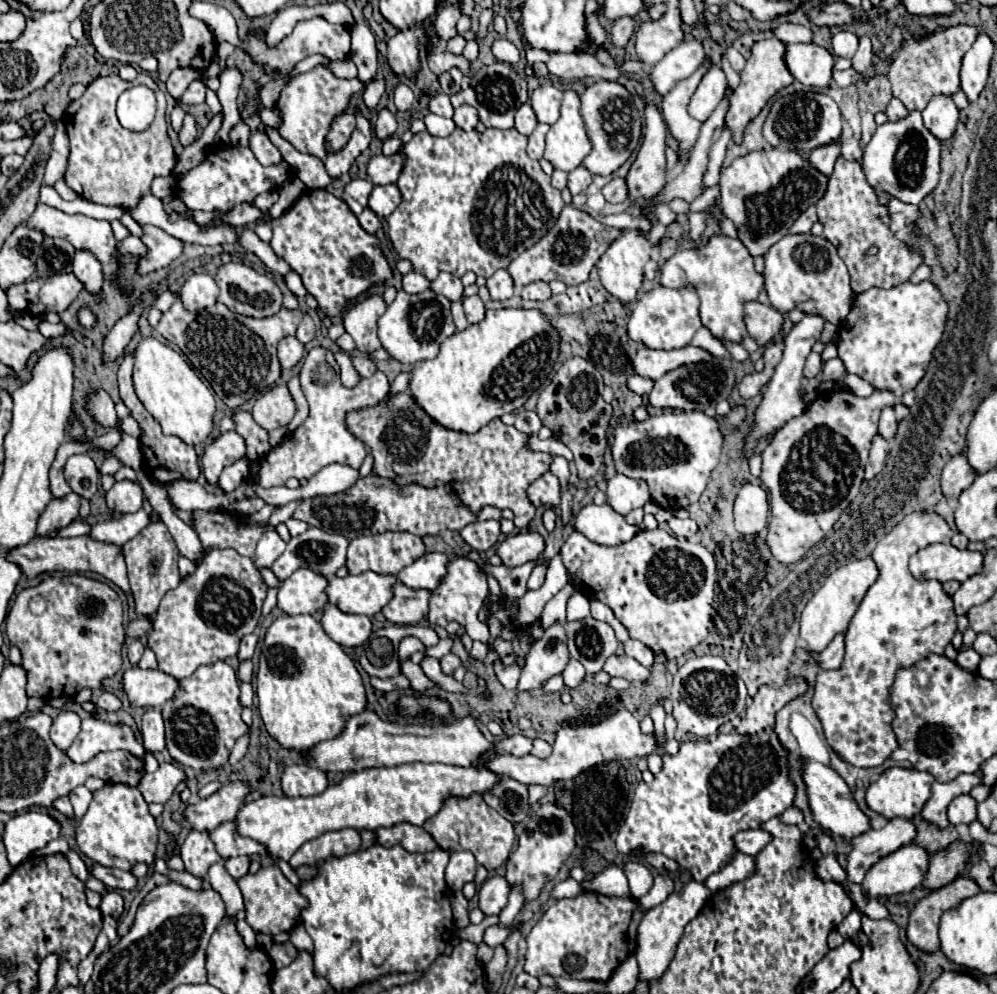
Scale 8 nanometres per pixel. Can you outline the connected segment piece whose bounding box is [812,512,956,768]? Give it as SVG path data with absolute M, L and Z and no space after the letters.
M912 512L904 516L874 548L872 560L876 562L880 576L866 592L864 600L860 602L854 618L850 620L850 626L846 630L846 654L844 662L838 670L824 670L818 674L818 680L814 684L814 698L812 708L816 710L816 716L822 722L824 734L828 744L832 746L838 756L858 768L872 768L880 766L884 760L890 758L890 754L898 748L898 742L892 732L892 718L894 712L888 704L890 686L894 682L896 670L900 666L912 666L914 662L930 656L932 652L944 654L944 646L952 640L956 632L956 612L952 598L942 590L942 584L938 580L914 580L914 576L908 570L908 558L914 556L914 552L934 544L934 542L950 542L954 536L954 530L950 530L948 522L942 520L936 512Z

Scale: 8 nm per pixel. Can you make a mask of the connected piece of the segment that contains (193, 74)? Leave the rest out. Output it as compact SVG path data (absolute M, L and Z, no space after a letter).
M178 68L178 70L174 70L172 74L170 74L170 78L168 78L168 82L166 82L166 88L168 88L168 92L174 96L174 88L178 90L178 88L186 88L192 80L200 80L202 78L202 72L198 72L198 70L194 70L194 68Z

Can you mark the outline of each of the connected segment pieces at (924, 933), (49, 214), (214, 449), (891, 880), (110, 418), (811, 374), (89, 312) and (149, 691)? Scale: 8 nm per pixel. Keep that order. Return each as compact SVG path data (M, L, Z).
M958 876L954 882L926 894L910 912L910 922L906 930L908 940L924 952L936 952L940 948L940 940L938 940L940 916L948 908L958 906L962 900L978 892L980 888L972 878Z
M38 204L26 224L28 224L30 228L42 232L44 236L64 238L64 240L68 240L74 248L86 248L86 250L90 250L90 252L102 262L102 272L104 272L108 278L114 276L114 272L116 272L116 268L118 268L118 262L116 262L116 258L114 258L116 238L114 238L114 234L112 234L110 222L106 222L106 220L94 220L94 218L82 216L82 214L68 216L68 214L64 214L64 212L56 210L56 208L50 208L50 206L46 206L46 204Z
M236 432L220 434L216 440L206 444L200 456L202 474L210 480L210 483L219 484L220 472L242 456L246 456L246 444L242 436L238 436Z
M908 844L878 860L866 874L862 892L866 896L892 896L912 892L926 878L930 852L922 846Z
M100 390L94 394L92 402L88 404L88 412L102 424L102 426L116 426L120 428L118 424L118 418L116 418L116 410L114 410L114 402L110 400L110 396Z
M810 352L808 360L806 360L806 366L804 366L804 376L806 378L816 378L820 372L822 372L822 358L820 358L820 354Z
M82 306L78 310L76 318L78 318L78 324L84 326L84 328L88 328L88 330L92 330L96 326L96 312L92 308L88 308L88 306Z
M134 666L124 672L122 684L132 704L162 708L162 704L174 696L180 682L162 670L142 670Z

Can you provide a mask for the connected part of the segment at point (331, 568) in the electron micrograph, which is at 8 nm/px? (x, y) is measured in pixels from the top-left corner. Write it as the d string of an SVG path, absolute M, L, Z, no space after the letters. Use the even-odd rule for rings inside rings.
M310 526L304 534L294 536L284 554L272 564L272 572L282 582L298 568L310 568L322 576L334 576L346 562L348 540L338 534L326 534L320 528Z

